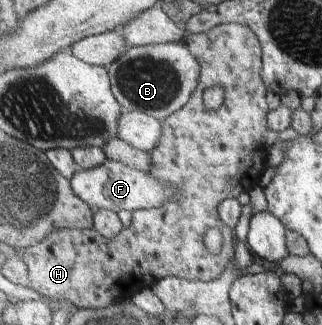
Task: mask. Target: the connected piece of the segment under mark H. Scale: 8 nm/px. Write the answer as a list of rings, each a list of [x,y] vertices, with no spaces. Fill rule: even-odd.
[[[226,23],[212,30],[206,31],[205,33],[190,33],[187,32],[185,37],[185,42],[189,46],[190,50],[194,52],[195,56],[198,58],[199,63],[202,64],[202,76],[198,88],[195,90],[194,96],[191,98],[190,102],[176,114],[173,114],[169,119],[166,119],[162,123],[164,124],[164,136],[162,139],[162,144],[159,144],[157,149],[154,149],[150,154],[152,157],[151,170],[149,173],[158,180],[165,181],[178,190],[178,194],[174,197],[173,201],[168,201],[164,203],[161,207],[153,209],[142,209],[137,210],[132,214],[132,224],[113,239],[104,238],[95,228],[90,230],[78,230],[78,229],[62,229],[52,233],[47,239],[39,243],[38,246],[28,247],[27,250],[17,250],[19,253],[20,260],[27,264],[28,270],[30,271],[30,288],[35,290],[42,296],[47,297],[50,300],[60,301],[65,300],[72,303],[78,308],[106,308],[109,305],[113,305],[116,302],[122,302],[124,300],[131,299],[131,296],[146,287],[153,287],[157,282],[165,279],[166,277],[180,277],[193,281],[213,281],[219,279],[219,276],[225,272],[229,260],[234,258],[236,254],[237,245],[235,245],[235,234],[230,227],[227,227],[220,218],[218,214],[218,207],[222,205],[224,201],[228,199],[237,199],[243,193],[250,193],[258,185],[262,175],[265,170],[265,162],[267,162],[267,148],[266,135],[273,131],[269,127],[269,102],[267,102],[267,86],[262,78],[262,69],[264,64],[264,51],[262,48],[262,43],[258,38],[258,35],[246,25],[241,25],[240,23]],[[212,86],[221,86],[224,90],[224,103],[220,106],[218,110],[209,110],[205,106],[205,90],[211,88]],[[211,228],[217,228],[223,235],[223,242],[221,251],[219,254],[213,254],[209,252],[207,244],[205,244],[205,234],[211,230]]]

